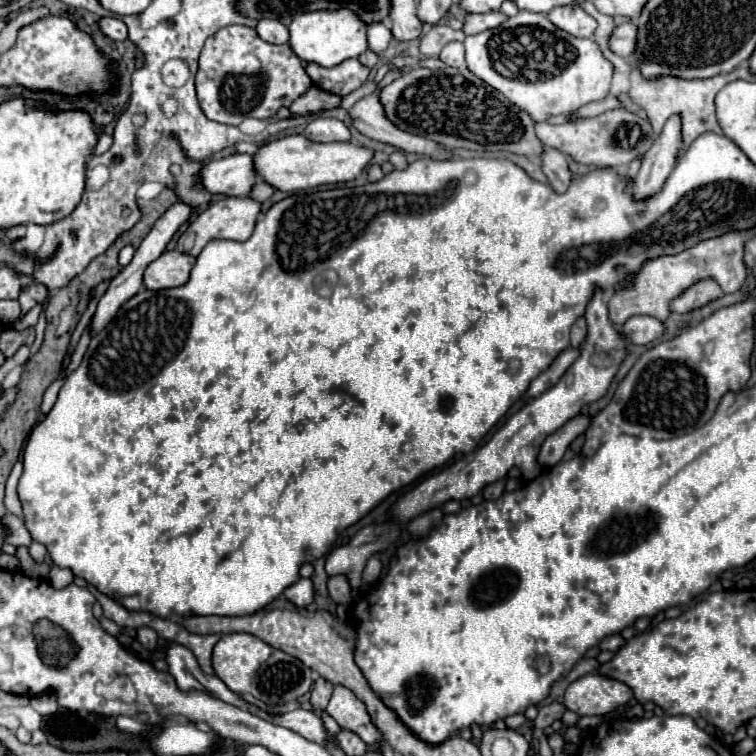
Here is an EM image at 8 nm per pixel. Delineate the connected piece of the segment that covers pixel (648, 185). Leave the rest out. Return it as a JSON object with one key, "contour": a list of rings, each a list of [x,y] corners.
{"contour":[[[671,117],[641,163],[641,169],[633,181],[631,191],[633,201],[643,203],[661,191],[663,183],[673,171],[679,147],[681,147],[681,119]]]}

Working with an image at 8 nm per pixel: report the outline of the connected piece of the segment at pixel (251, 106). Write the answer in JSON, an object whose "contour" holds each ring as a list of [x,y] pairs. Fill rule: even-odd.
{"contour":[[[229,25],[211,35],[201,51],[195,77],[197,99],[205,117],[225,125],[241,125],[247,117],[271,119],[279,107],[289,107],[309,87],[311,79],[291,45],[267,43],[247,25]]]}

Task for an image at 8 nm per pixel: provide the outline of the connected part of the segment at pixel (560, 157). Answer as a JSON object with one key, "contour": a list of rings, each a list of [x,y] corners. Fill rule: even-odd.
{"contour":[[[545,147],[541,155],[541,167],[555,193],[565,193],[569,189],[575,173],[569,169],[569,159],[565,153]]]}

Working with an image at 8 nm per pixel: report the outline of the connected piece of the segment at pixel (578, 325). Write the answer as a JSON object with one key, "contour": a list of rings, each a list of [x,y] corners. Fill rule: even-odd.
{"contour":[[[579,317],[571,327],[571,347],[579,347],[585,337],[587,337],[587,323],[583,317]]]}

